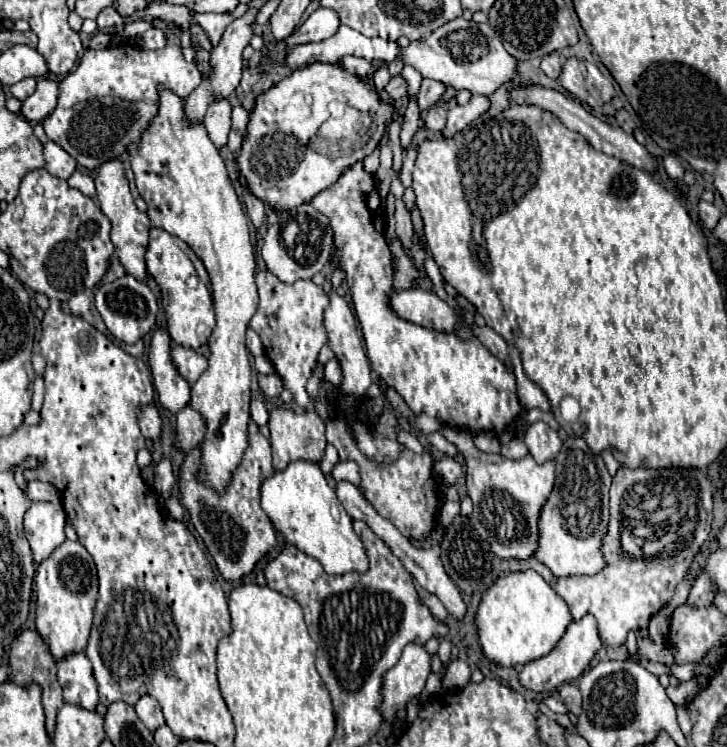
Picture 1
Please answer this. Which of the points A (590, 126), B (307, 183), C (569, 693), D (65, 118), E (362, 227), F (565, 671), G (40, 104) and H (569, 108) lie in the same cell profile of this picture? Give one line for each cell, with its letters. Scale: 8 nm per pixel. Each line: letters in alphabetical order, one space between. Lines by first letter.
A H
B
C
D
E
F
G

